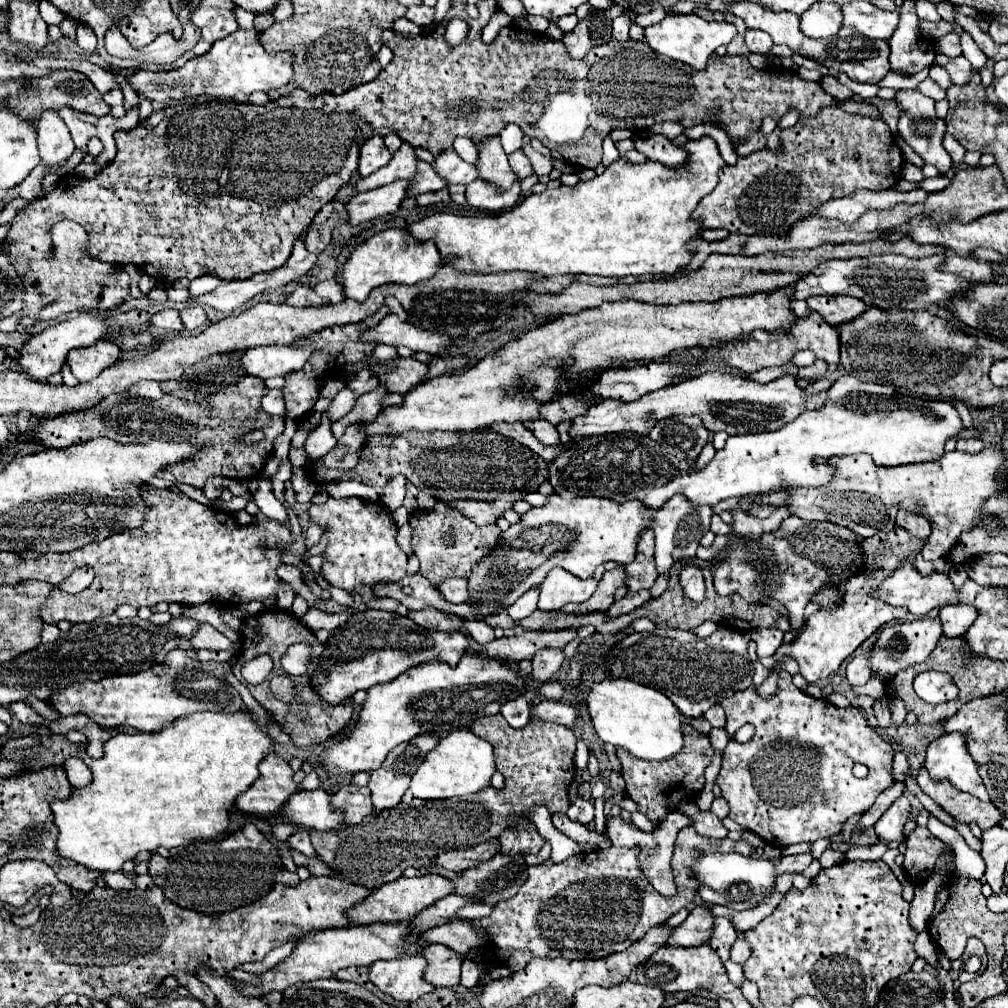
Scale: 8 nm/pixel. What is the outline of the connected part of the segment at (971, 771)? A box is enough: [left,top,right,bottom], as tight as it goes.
[925,732,989,802]

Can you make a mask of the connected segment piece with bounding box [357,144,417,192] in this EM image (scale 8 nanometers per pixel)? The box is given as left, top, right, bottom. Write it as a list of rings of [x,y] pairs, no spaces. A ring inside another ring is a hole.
[[[403,144],[399,148],[399,152],[393,154],[393,160],[385,168],[373,172],[373,176],[361,178],[357,182],[357,190],[367,192],[367,190],[373,190],[373,188],[391,184],[393,180],[399,180],[399,178],[413,178],[415,174],[417,174],[415,150],[413,150],[411,144]]]

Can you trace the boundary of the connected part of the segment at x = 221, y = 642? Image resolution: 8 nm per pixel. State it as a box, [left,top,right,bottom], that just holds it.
[191,624,239,656]

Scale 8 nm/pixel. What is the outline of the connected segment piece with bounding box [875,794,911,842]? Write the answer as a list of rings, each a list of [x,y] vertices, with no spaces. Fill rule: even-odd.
[[[899,796],[891,808],[877,820],[875,824],[875,832],[879,838],[891,842],[891,840],[901,840],[903,838],[903,824],[907,820],[907,814],[911,810],[911,804],[907,800],[907,796]]]

